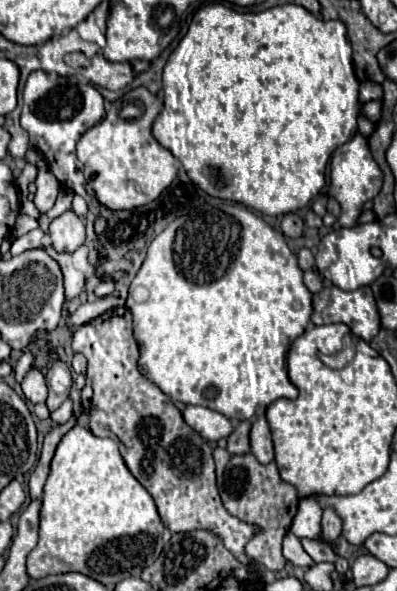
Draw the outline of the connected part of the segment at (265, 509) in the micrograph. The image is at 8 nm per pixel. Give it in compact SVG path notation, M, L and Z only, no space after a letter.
M216 448L214 462L216 462L218 490L226 510L232 516L240 518L242 522L258 526L262 532L262 534L254 534L252 540L246 544L246 554L268 570L282 570L286 564L282 556L282 538L290 530L292 518L298 510L296 488L280 478L274 462L264 466L250 452L236 456L236 454L228 454L226 448Z

